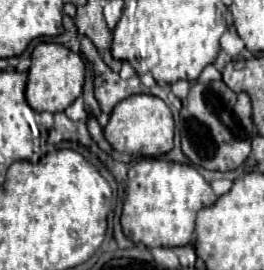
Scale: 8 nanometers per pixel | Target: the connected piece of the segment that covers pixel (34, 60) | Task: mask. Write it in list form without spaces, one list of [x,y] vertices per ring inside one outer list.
[[[39,43],[31,53],[31,69],[25,99],[39,113],[65,111],[81,95],[83,77],[85,77],[85,63],[79,53],[73,53],[69,47],[59,43]]]

